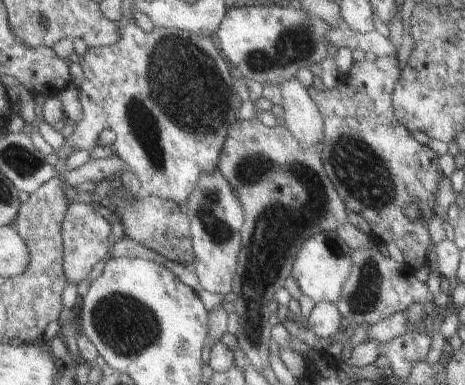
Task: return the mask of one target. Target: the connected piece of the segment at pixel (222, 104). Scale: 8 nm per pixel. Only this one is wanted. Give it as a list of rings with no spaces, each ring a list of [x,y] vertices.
[[[125,16],[116,22],[116,26],[118,40],[114,44],[88,48],[86,54],[79,57],[84,76],[78,87],[82,118],[66,138],[64,146],[53,153],[58,156],[61,165],[78,150],[90,151],[104,128],[112,129],[116,133],[112,149],[136,174],[142,185],[142,194],[172,200],[185,208],[186,198],[194,192],[202,172],[217,168],[228,128],[232,122],[239,120],[243,101],[217,41],[212,37],[180,28],[166,28],[162,24],[156,24],[151,32],[146,33],[132,18]]]

